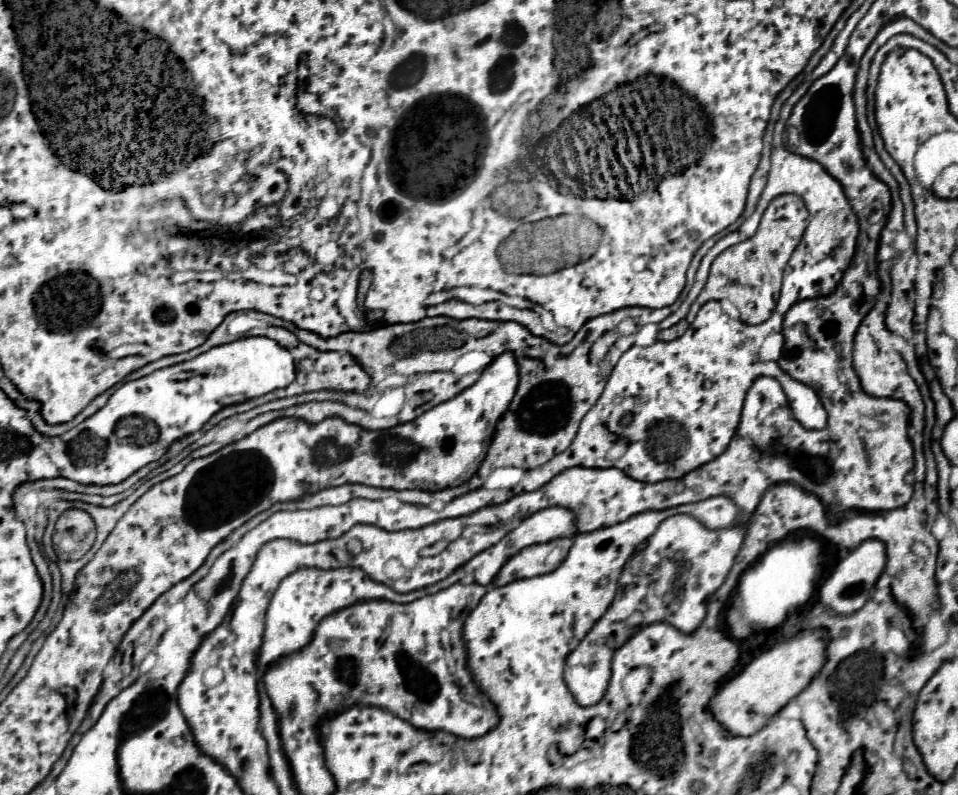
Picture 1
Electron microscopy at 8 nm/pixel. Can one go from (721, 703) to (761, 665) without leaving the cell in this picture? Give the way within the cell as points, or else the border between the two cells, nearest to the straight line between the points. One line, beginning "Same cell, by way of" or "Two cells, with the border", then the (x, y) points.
Same cell, by way of (746, 687)

